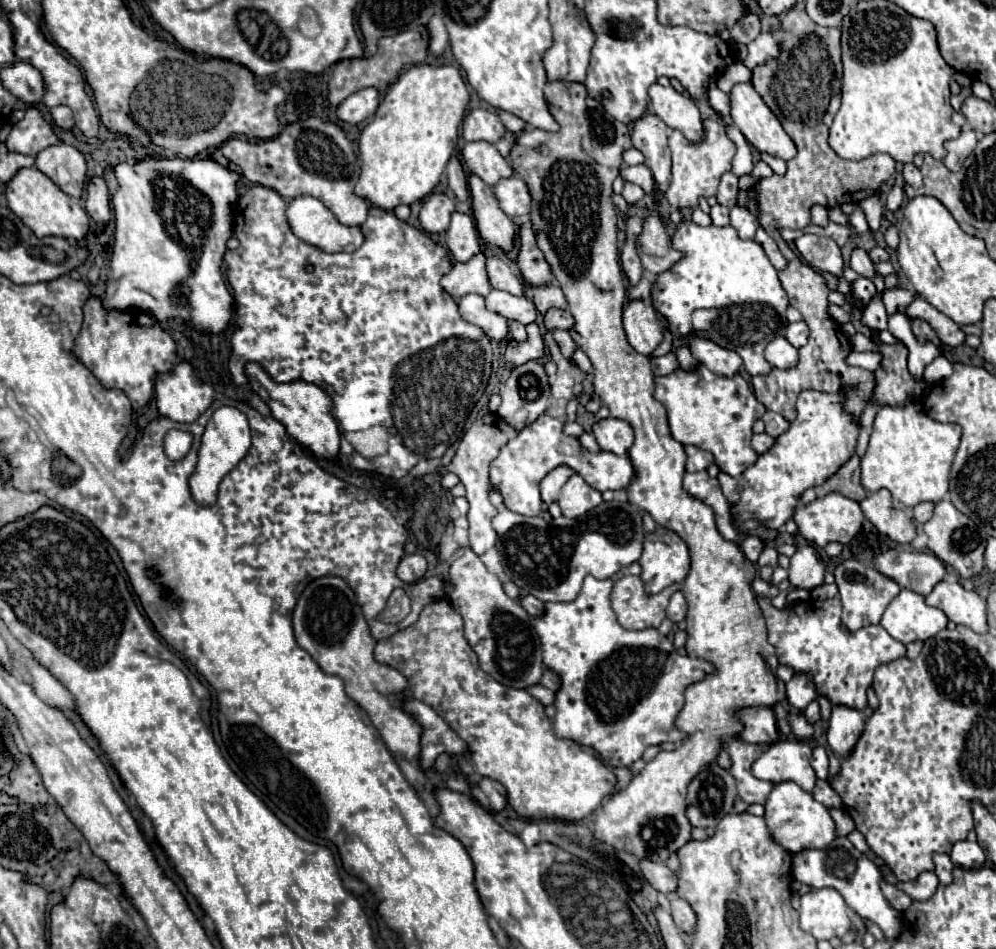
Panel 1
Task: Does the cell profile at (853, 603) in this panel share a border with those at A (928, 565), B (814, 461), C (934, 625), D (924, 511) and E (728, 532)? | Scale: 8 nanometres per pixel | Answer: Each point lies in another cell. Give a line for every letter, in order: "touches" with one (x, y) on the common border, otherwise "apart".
A: touches (887, 576)
B: apart
C: touches (888, 605)
D: apart
E: apart

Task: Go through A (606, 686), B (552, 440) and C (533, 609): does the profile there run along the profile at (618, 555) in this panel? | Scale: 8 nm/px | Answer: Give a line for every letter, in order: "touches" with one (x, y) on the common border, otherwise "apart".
A: touches (580, 589)
B: touches (509, 508)
C: touches (534, 596)

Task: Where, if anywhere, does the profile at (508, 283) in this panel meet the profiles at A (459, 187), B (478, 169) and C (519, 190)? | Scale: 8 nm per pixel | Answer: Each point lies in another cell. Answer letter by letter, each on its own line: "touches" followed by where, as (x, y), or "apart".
A: apart
B: apart
C: apart

